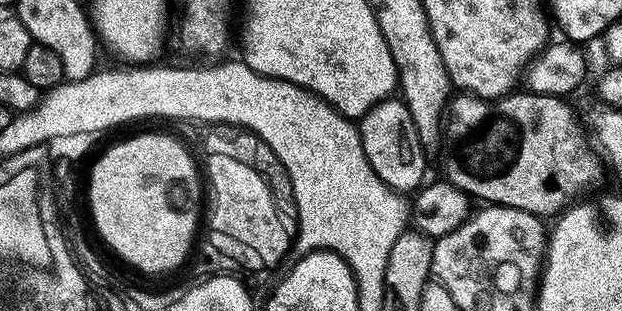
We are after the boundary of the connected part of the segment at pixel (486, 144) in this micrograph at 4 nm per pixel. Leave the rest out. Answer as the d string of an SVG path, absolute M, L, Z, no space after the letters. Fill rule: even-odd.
M512 91L506 97L494 99L460 92L450 98L441 125L442 176L472 199L480 197L483 203L517 207L517 211L529 211L541 219L554 218L572 203L590 194L587 192L605 174L605 165L589 141L587 146L579 130L579 121L564 98L530 91L519 92Z

